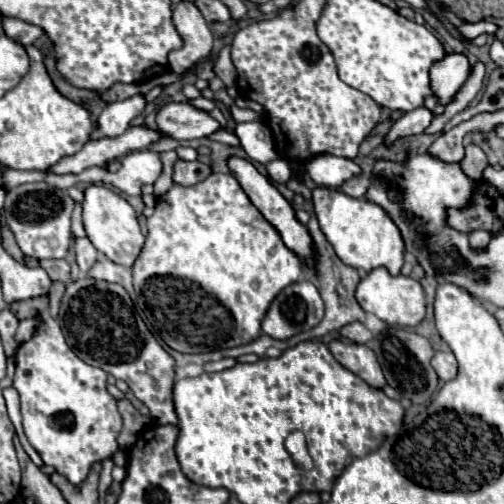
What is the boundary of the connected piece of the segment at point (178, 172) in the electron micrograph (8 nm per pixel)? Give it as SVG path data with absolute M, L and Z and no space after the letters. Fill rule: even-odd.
M177 160L173 166L173 182L181 186L193 186L205 180L209 174L211 174L211 168L199 160L193 160L193 162Z

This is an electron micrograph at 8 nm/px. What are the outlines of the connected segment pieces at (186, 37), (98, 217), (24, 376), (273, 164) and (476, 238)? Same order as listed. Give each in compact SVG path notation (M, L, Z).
M179 2L173 8L173 24L183 40L183 46L169 52L169 70L173 74L183 74L199 60L209 56L213 36L193 2Z
M89 186L85 190L85 200L83 200L83 224L87 238L91 244L105 254L111 262L121 264L125 268L131 268L141 254L141 248L145 244L145 236L141 232L141 226L137 222L135 210L127 204L125 198L117 196L113 190L107 186Z
M51 316L43 320L45 320L43 330L31 340L23 342L15 354L17 368L13 386L21 396L23 430L27 440L39 452L39 456L47 466L53 466L55 472L65 476L71 484L81 484L85 482L85 476L89 476L93 464L111 458L119 450L117 436L121 432L123 418L117 410L117 400L105 388L107 374L101 368L93 368L91 364L85 364L81 358L77 358L77 354L67 346L61 328Z
M275 158L269 164L265 164L267 174L277 184L287 184L291 180L291 166L283 158Z
M477 230L477 232L469 234L469 242L471 242L473 248L485 248L487 242L489 242L489 238L491 238L491 234L485 232L485 230Z

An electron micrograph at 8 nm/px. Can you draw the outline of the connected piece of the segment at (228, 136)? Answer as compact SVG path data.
M221 128L221 132L213 132L213 136L209 136L211 140L215 142L223 142L223 144L229 144L229 146L239 146L239 140L233 132L227 132L225 128Z

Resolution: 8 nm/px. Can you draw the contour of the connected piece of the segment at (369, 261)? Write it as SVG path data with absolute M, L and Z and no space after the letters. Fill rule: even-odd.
M315 188L313 190L313 206L321 226L321 232L327 236L329 244L341 256L341 262L371 272L373 268L387 268L391 276L397 276L403 266L403 238L385 210L373 202L345 196L335 188Z

